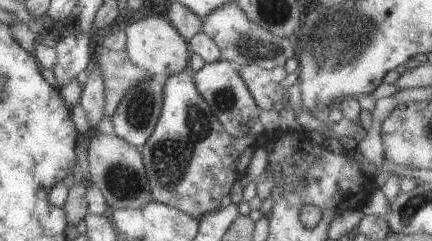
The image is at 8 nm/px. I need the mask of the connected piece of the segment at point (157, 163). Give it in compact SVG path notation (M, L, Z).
M185 69L183 72L170 74L170 76L162 80L162 107L159 121L155 125L155 130L152 132L151 137L147 140L147 143L138 148L138 150L139 154L144 157L144 168L146 168L144 172L146 172L146 178L152 182L152 186L150 186L151 201L166 204L166 206L176 208L176 210L180 210L180 212L184 212L184 214L188 214L188 216L192 216L192 218L199 220L204 214L216 211L220 205L222 197L229 194L232 184L246 175L246 166L248 166L256 141L253 136L230 137L226 132L224 132L224 128L222 128L222 126L218 123L218 120L211 114L208 104L204 102L204 98L198 94L198 90L196 90L196 86L194 86L194 82L192 82L192 76L193 72L189 69Z

